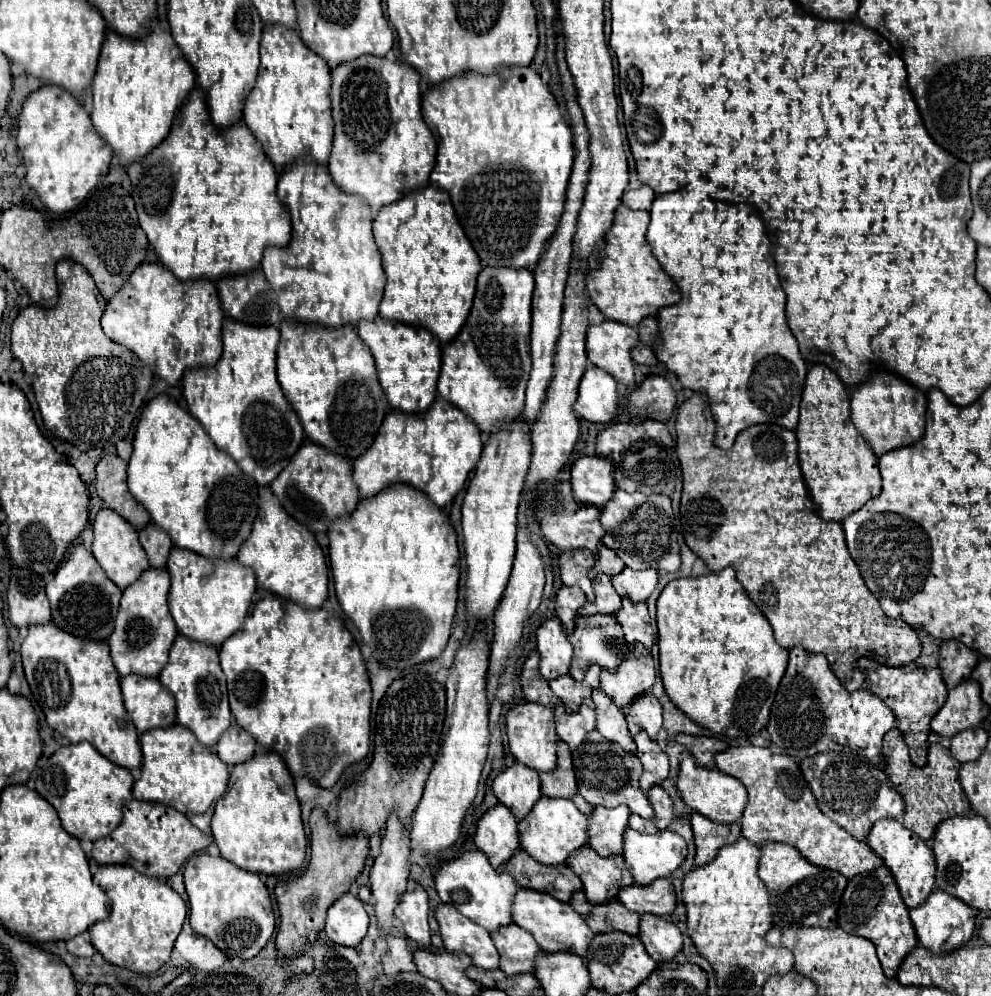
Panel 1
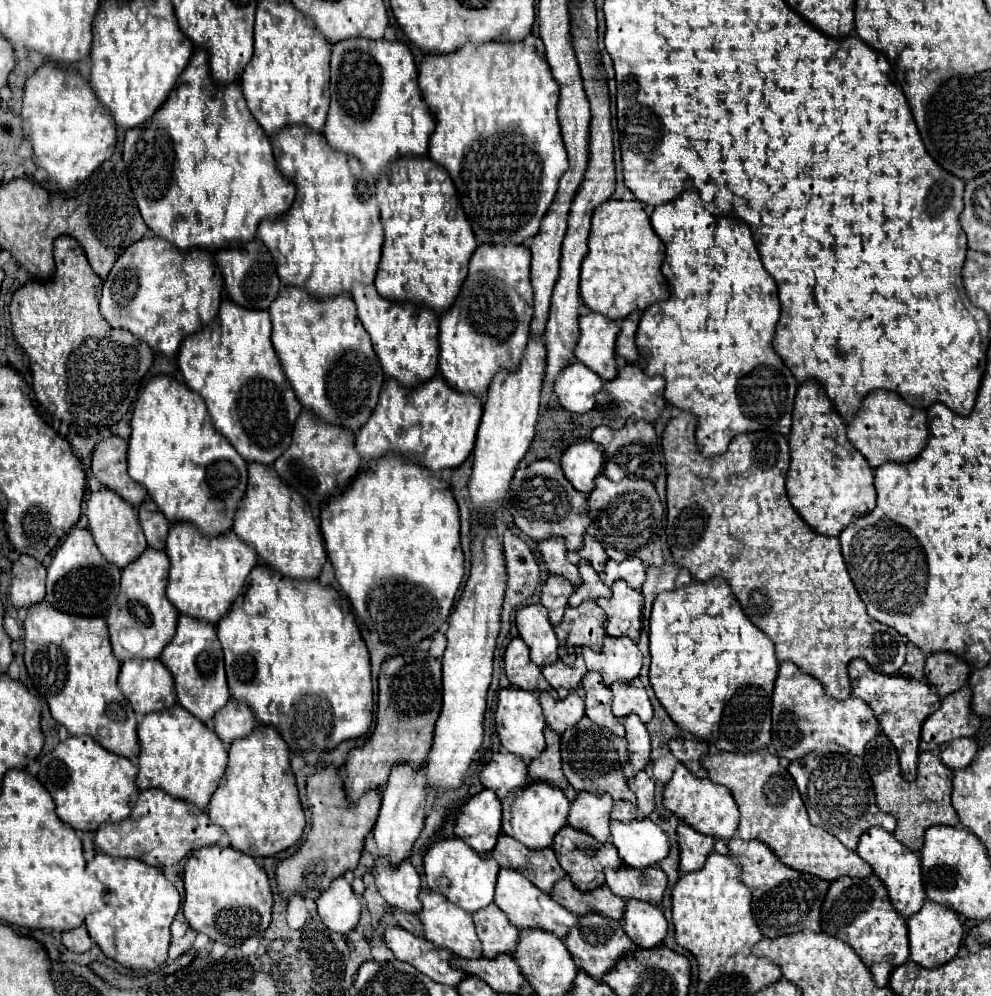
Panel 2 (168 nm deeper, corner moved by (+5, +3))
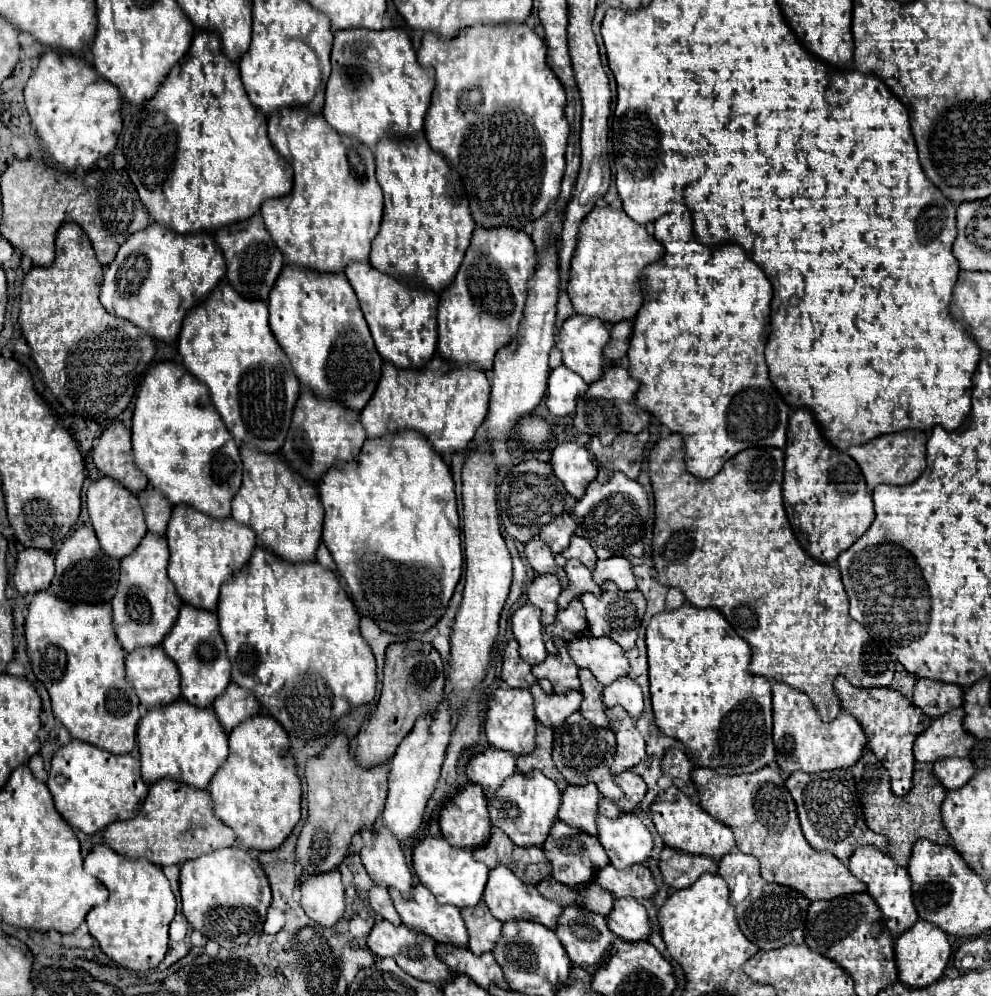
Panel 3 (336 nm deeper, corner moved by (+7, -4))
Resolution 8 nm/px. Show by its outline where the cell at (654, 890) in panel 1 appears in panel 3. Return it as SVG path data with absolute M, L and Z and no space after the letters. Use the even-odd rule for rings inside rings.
M634 864L634 868L626 870L616 870L612 866L600 868L594 874L594 882L612 892L616 898L632 896L636 900L642 900L642 898L652 898L656 892L654 878L644 864Z

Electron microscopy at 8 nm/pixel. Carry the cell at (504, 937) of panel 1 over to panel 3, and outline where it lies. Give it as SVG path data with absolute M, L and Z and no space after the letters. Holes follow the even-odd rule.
M478 902L474 908L464 908L460 912L468 928L468 948L474 954L492 952L502 930L502 922L490 914L484 902Z

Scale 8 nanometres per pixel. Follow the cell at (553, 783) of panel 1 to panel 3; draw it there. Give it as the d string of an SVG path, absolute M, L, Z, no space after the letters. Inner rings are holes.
M542 724L536 726L536 748L534 748L534 752L530 752L526 756L518 756L516 768L520 772L530 772L530 770L544 772L548 778L552 778L556 782L560 792L564 792L568 786L564 776L558 772L558 768L554 768L554 762L552 762L552 728L546 728Z

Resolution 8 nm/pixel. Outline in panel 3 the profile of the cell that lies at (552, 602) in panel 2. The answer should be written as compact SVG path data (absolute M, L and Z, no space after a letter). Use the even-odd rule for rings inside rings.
M540 574L532 580L532 584L528 586L526 590L526 596L528 600L538 606L542 610L542 616L540 616L540 622L544 626L552 624L556 620L556 612L558 612L558 604L556 604L556 598L560 594L560 582L554 574Z

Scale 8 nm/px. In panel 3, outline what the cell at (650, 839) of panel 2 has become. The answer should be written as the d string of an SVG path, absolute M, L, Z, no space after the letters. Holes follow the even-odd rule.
M626 812L618 818L596 816L598 840L604 846L610 864L624 870L632 864L642 864L652 852L652 834L638 816Z

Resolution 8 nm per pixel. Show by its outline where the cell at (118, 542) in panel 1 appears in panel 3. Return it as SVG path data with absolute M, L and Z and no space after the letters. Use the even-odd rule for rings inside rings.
M100 476L96 482L90 484L86 494L88 494L86 500L88 514L102 550L112 558L122 560L122 556L128 556L146 534L144 512L138 504L138 498L132 492L128 492L128 488L122 488L122 484L118 484L118 480L110 476Z

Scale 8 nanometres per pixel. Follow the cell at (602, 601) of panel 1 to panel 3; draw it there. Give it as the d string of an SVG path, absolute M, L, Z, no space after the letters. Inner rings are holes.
M576 558L568 560L564 566L564 572L568 574L568 588L562 590L562 596L558 596L558 606L566 608L572 598L580 598L584 592L590 592L594 596L600 596L600 586L592 580L592 572Z

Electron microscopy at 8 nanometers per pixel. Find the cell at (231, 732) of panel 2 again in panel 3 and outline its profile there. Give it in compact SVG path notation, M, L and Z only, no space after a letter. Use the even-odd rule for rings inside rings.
M230 684L218 700L214 700L214 712L220 718L226 732L232 732L242 720L260 712L260 704L252 692L246 688L238 688L238 684Z

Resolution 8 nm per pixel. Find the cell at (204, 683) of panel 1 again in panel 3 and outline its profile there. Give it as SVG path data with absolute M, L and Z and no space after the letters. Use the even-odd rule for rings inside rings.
M180 608L180 616L174 628L164 636L162 648L176 662L182 676L182 696L200 708L212 706L216 696L230 684L230 660L226 656L226 644L218 628L216 612L198 612L196 608Z

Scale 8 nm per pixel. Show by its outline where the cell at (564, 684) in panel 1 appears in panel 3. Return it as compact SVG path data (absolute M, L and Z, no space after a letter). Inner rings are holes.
M554 638L554 644L558 648L558 654L548 654L544 664L532 666L532 674L542 680L550 680L554 686L554 692L566 692L570 688L580 690L580 680L578 680L578 666L570 658L566 650L566 642L562 638Z

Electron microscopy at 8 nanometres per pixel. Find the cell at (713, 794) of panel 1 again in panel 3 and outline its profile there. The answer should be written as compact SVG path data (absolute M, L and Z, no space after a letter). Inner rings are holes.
M676 786L668 788L656 798L656 802L650 806L650 816L664 844L670 848L678 848L680 852L690 852L694 856L714 856L714 860L720 860L736 846L732 830L706 814L698 804L692 804L690 798Z

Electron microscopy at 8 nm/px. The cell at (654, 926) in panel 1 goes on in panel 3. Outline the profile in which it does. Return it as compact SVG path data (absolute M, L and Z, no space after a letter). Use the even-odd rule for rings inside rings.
M616 898L614 908L606 918L610 930L628 942L648 940L650 936L650 922L646 908L634 898Z

